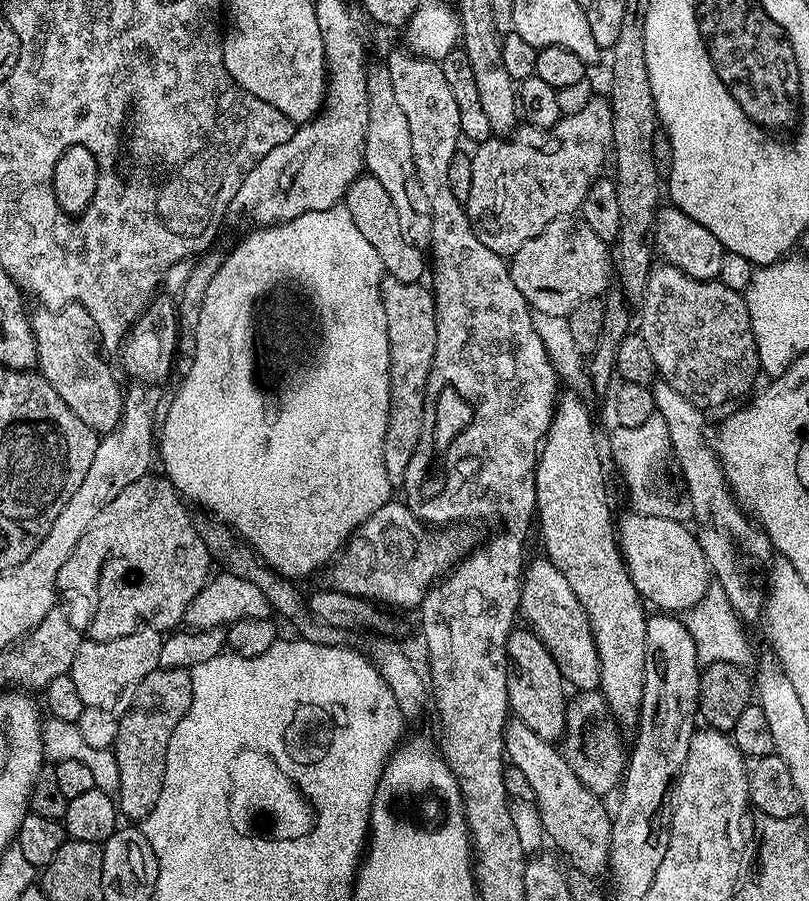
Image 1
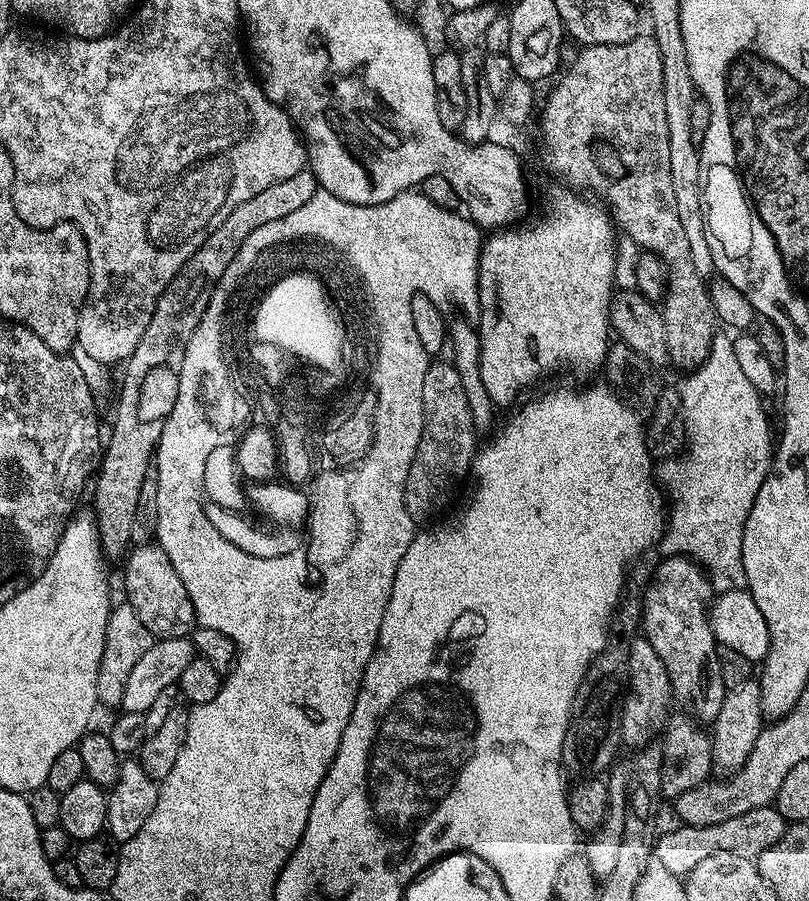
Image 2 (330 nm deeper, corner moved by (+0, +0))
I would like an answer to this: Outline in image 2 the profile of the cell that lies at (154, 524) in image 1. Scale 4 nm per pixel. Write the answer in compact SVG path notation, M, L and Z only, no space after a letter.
M155 542L133 547L127 553L128 565L124 568L124 592L126 602L142 618L142 626L150 630L154 638L169 640L187 637L196 624L194 606L186 594L186 586L174 570L166 554Z

